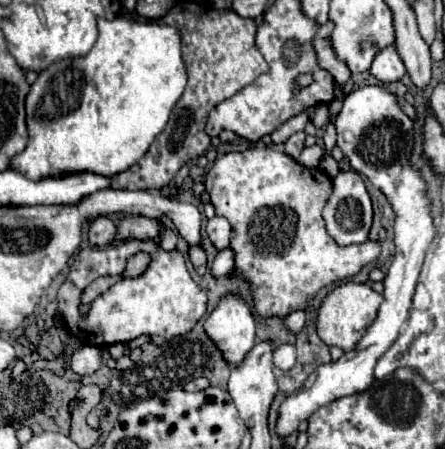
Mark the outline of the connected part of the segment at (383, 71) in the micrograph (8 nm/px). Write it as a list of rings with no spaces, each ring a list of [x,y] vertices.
[[[386,47],[382,49],[374,63],[372,63],[372,69],[370,73],[380,81],[380,83],[394,83],[394,81],[400,81],[404,75],[406,75],[406,67],[396,51],[396,47]]]

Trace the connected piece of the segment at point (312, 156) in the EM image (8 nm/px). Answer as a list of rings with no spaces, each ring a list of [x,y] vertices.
[[[312,145],[302,151],[302,155],[298,157],[298,163],[308,169],[316,169],[320,165],[320,159],[322,159],[322,149],[318,145]]]

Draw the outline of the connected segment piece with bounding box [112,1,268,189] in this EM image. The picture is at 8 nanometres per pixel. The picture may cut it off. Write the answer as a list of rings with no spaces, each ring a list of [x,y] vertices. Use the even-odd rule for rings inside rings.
[[[182,1],[174,5],[170,13],[164,19],[160,19],[160,23],[174,25],[182,33],[182,57],[188,71],[188,85],[184,95],[172,109],[166,129],[154,139],[146,155],[114,177],[112,187],[116,189],[166,187],[184,163],[200,157],[210,147],[210,137],[204,131],[210,109],[216,107],[220,101],[236,95],[236,91],[252,83],[258,75],[266,73],[268,69],[262,53],[256,49],[254,43],[258,29],[254,19],[244,19],[234,11],[220,13],[208,5]]]

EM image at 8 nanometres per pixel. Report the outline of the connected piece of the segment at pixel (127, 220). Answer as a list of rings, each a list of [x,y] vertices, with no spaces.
[[[124,217],[118,223],[116,239],[114,241],[126,241],[126,239],[154,239],[160,241],[160,221],[148,219],[148,217]]]

